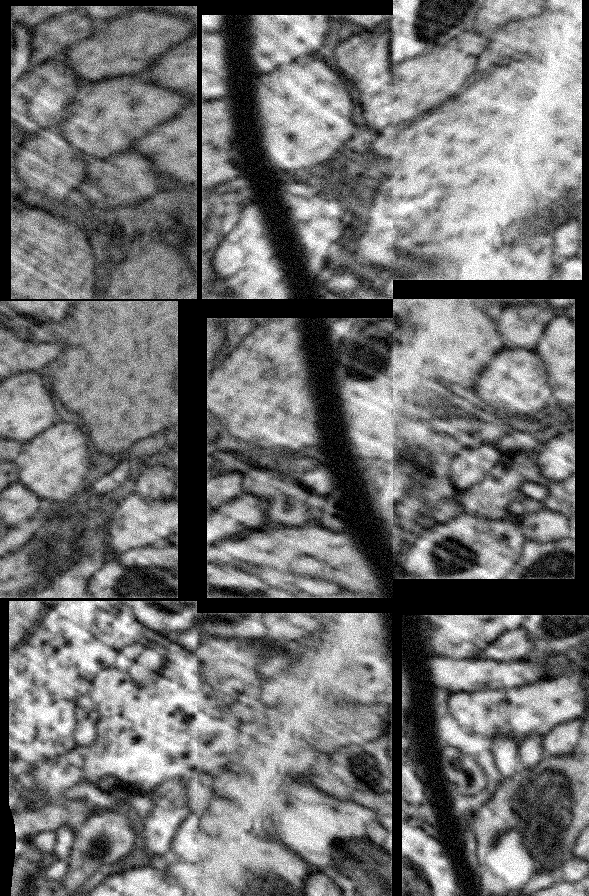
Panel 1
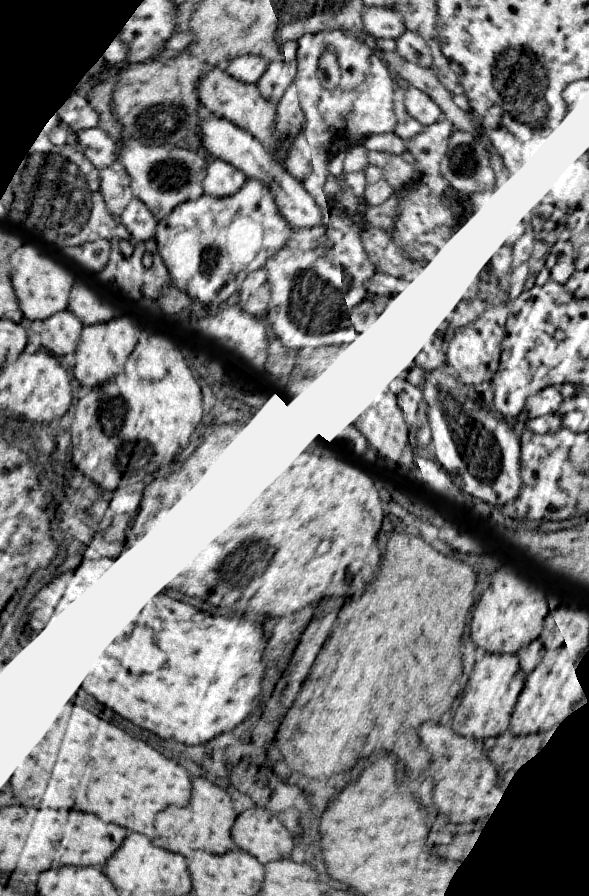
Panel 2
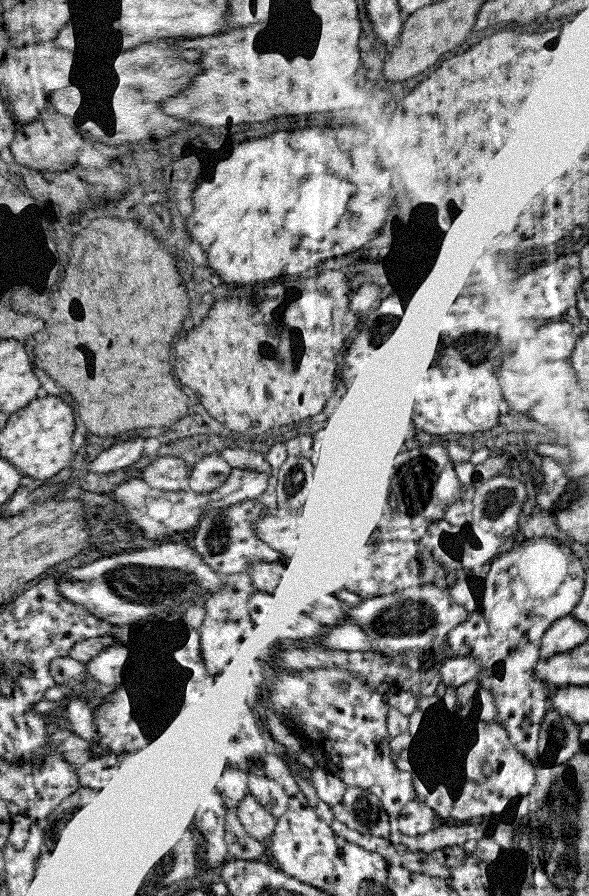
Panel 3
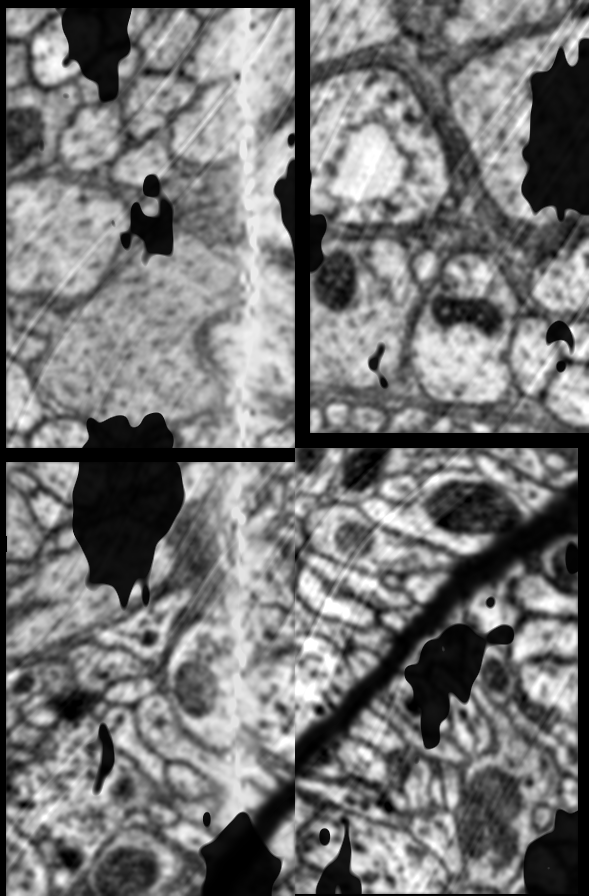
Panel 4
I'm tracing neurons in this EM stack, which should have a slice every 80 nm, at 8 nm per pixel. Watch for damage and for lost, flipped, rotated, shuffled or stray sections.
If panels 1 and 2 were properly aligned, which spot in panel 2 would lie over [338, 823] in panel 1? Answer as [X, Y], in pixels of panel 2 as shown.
[520, 144]

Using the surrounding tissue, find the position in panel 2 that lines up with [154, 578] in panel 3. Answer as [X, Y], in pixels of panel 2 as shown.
[476, 458]

